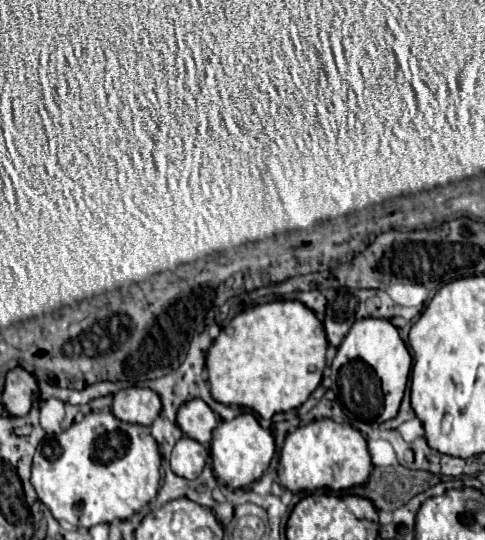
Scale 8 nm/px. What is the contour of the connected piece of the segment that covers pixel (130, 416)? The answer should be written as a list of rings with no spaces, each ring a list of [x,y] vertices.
[[[126,388],[114,394],[112,400],[112,414],[130,424],[150,426],[152,420],[158,416],[162,404],[158,394],[148,388]]]

